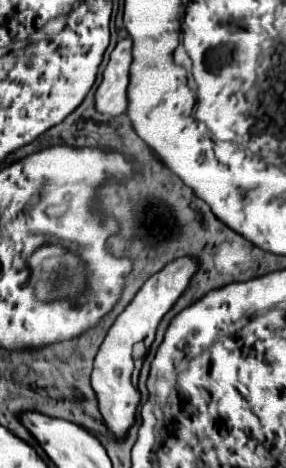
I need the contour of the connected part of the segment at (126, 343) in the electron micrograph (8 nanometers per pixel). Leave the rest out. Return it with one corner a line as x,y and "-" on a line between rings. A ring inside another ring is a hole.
178,258
176,262
164,266
164,270
160,270
152,278
148,278
148,282
140,288
140,292
126,306
126,310
114,320
114,324
110,326
110,330
98,350
98,356
94,360
92,384
94,384
96,398
98,398
100,414
106,422
110,434
116,440
124,440
130,426
134,424
136,406
140,402
138,374
140,374
140,368
142,368
142,362
146,356
146,348
148,348
148,344
154,342
154,334
156,334
156,328
158,328
162,316
180,298
180,294
188,286
194,272
196,272
196,266
192,266
192,258
-
138,346
144,346
140,356
136,352

